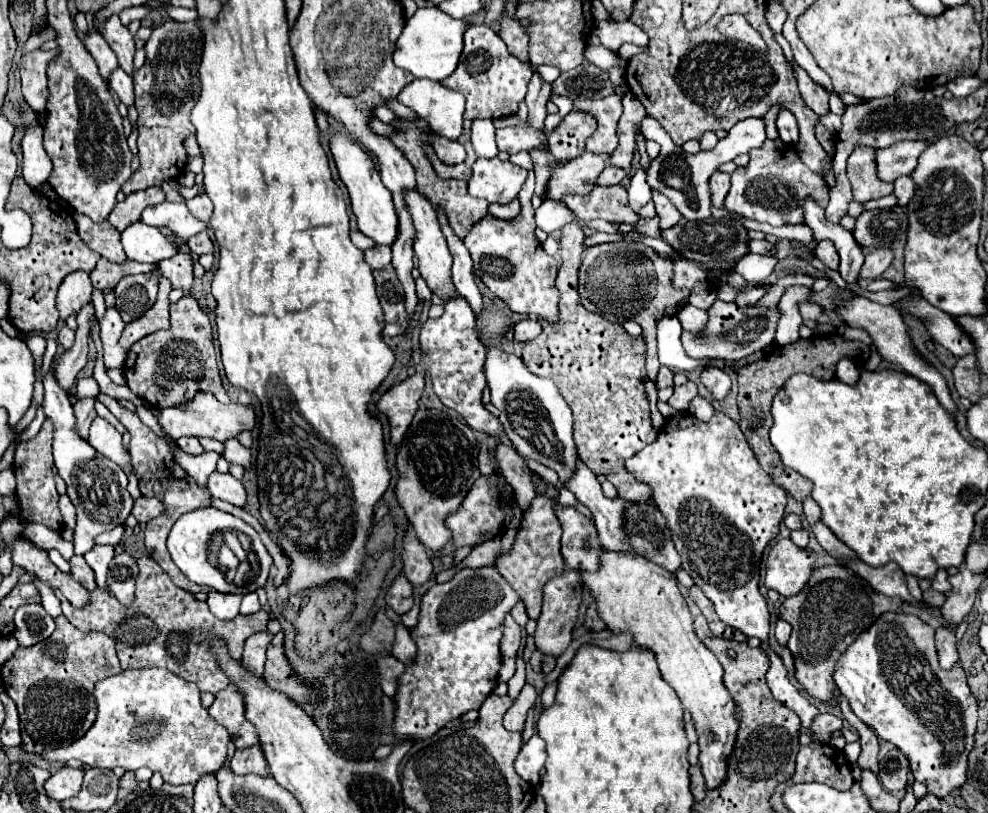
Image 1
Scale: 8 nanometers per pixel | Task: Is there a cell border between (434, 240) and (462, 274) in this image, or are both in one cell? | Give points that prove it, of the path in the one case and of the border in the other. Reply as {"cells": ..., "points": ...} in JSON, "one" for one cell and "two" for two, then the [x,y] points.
{"cells":"two","points":[[436,209],[442,232],[453,256],[452,278],[458,294]]}

